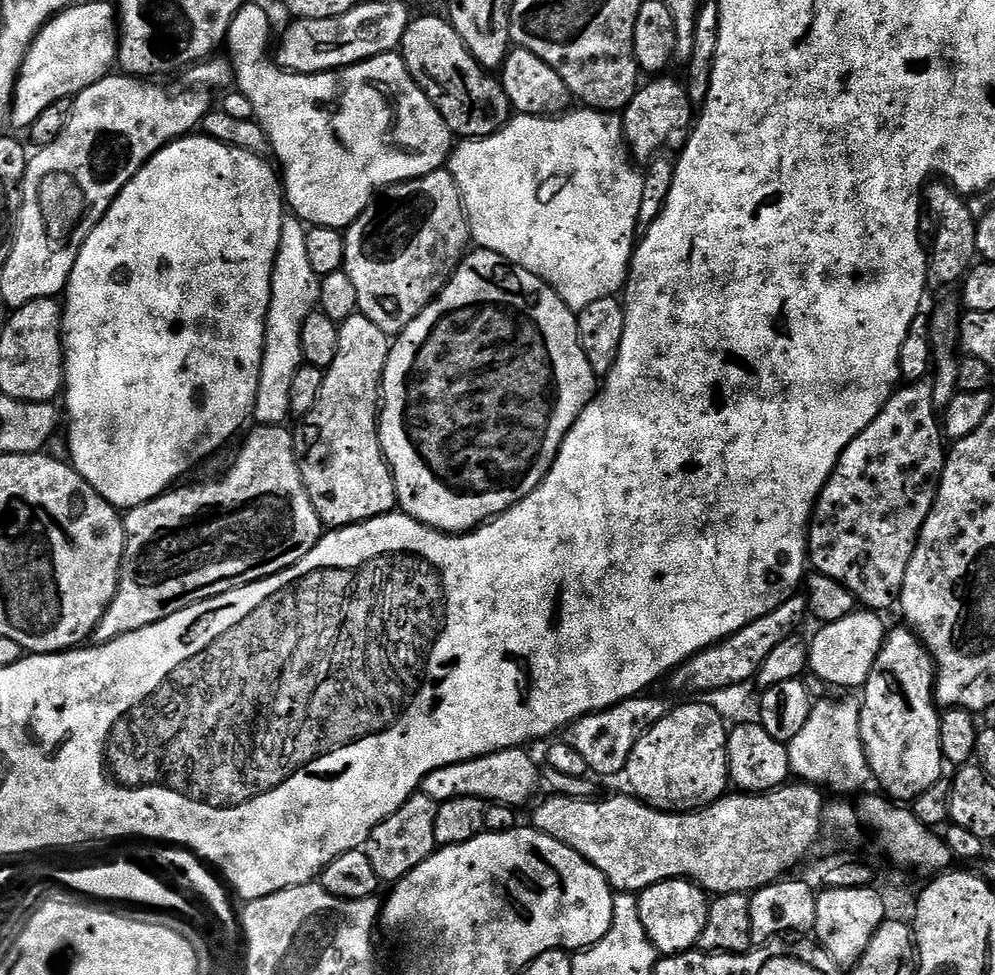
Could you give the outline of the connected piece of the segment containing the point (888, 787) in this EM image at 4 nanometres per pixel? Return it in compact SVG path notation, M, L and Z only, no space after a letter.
M899 627L893 632L891 629L885 635L882 650L873 660L870 674L862 685L864 698L859 701L860 730L865 756L872 768L875 783L880 783L885 788L883 791L893 801L911 802L918 794L922 794L922 790L930 790L934 782L942 779L945 775L946 761L940 745L940 712L934 699L936 669L932 656L911 628Z

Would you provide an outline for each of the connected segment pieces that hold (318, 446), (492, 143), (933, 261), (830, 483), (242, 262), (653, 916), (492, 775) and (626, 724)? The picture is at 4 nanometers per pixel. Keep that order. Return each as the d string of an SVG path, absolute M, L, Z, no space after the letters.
M359 314L346 318L340 323L340 333L338 334L338 358L334 358L334 362L326 369L324 381L322 382L322 390L318 394L318 402L314 402L314 406L299 421L300 429L295 429L296 438L296 460L300 463L300 473L302 474L302 482L306 486L306 490L310 494L310 502L314 506L314 510L318 514L321 525L325 529L335 530L338 528L348 528L352 524L361 524L367 520L373 520L379 516L387 516L389 512L397 507L396 487L394 486L394 478L392 470L388 467L387 460L384 459L384 451L380 445L380 426L378 423L378 413L382 403L382 385L384 383L384 367L388 361L388 350L390 347L390 338L382 330L378 330L378 326L374 326L374 322L370 322L370 318Z
M580 106L558 116L513 115L507 126L494 134L480 140L461 139L450 153L450 171L460 196L464 199L464 215L468 218L471 243L485 252L502 254L502 258L510 263L522 266L522 270L545 280L556 291L558 298L562 298L562 302L570 306L572 312L578 314L586 310L586 306L590 306L590 302L598 302L598 298L616 296L627 285L632 253L638 243L636 223L638 210L642 206L644 173L634 163L632 153L624 143L624 122L617 113L600 112L597 108Z
M936 178L924 185L922 204L926 216L932 219L936 227L936 237L932 240L932 248L928 252L928 286L929 289L948 288L959 285L964 276L977 259L976 254L976 221L970 214L967 199L961 196L951 184Z
M904 386L897 387L892 393L892 397L884 403L884 409L878 414L878 418L874 418L874 422L870 422L870 426L866 426L866 430L862 430L851 440L846 446L846 450L842 450L842 454L836 463L836 469L830 474L830 478L826 482L826 486L822 490L822 494L817 498L814 505L814 519L808 526L808 558L813 568L819 575L826 578L834 578L834 582L842 582L850 590L850 594L854 594L854 598L865 609L871 610L877 614L884 614L887 608L895 609L897 607L900 591L902 590L902 582L906 578L906 566L910 566L910 558L916 549L916 543L920 537L922 526L926 522L926 518L932 509L932 503L936 501L936 491L940 485L940 475L944 469L946 459L946 440L943 435L938 434L938 424L932 420L924 420L924 408L920 404L916 404L915 387Z
M189 134L181 139L173 140L160 152L154 153L147 162L138 170L134 179L117 194L116 200L108 208L108 213L94 226L94 230L86 238L82 250L76 256L74 270L68 279L68 287L62 293L62 307L64 310L64 390L62 401L68 411L68 452L70 463L80 477L92 487L107 504L112 504L117 510L137 508L154 498L164 495L177 483L179 476L184 476L195 464L203 462L207 456L212 456L247 420L252 416L252 407L258 394L258 378L262 370L262 358L264 357L264 330L268 323L268 307L270 306L270 286L272 285L272 271L274 270L274 258L278 254L278 242L282 238L282 222L286 215L286 197L282 187L281 177L277 169L272 168L264 161L263 155L247 152L241 148L235 148L229 144L223 144L217 140L211 140L203 134Z
M663 880L644 889L638 899L640 921L661 957L679 956L681 952L693 951L699 945L710 903L709 893L699 884L693 884L691 880Z
M523 747L503 748L485 756L476 756L472 760L463 760L461 764L442 766L431 772L422 785L423 795L437 802L443 802L455 796L477 796L488 804L504 804L517 810L540 788L541 769L536 768L532 756Z
M641 694L638 696L631 696L629 700L618 702L606 710L586 714L564 729L562 733L563 739L570 746L574 746L574 750L578 750L578 754L582 754L582 758L586 761L589 773L594 774L594 772L597 772L600 776L616 776L619 772L621 775L621 773L627 769L628 759L634 750L634 746L638 742L638 738L642 738L642 734L646 734L668 713L668 711L670 711L670 704L652 695L653 694Z

